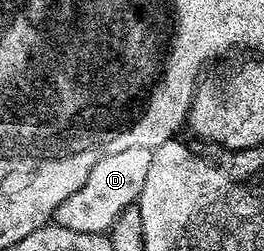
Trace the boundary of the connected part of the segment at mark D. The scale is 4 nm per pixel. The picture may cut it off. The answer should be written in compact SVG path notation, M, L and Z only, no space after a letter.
M134 147L109 153L97 161L88 180L72 195L65 197L65 201L61 201L53 216L54 222L65 229L77 229L77 233L101 235L110 232L119 214L138 200L145 179L149 177L151 153L150 147Z

